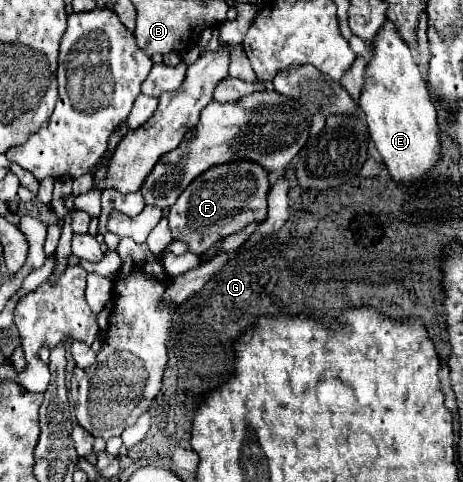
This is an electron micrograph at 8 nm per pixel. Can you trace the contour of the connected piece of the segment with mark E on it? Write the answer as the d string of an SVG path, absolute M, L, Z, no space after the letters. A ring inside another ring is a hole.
M385 22L373 38L373 58L365 70L359 106L365 114L369 136L383 164L397 182L425 176L439 160L437 110L429 98L427 80L413 58L411 48L397 34L393 22Z

